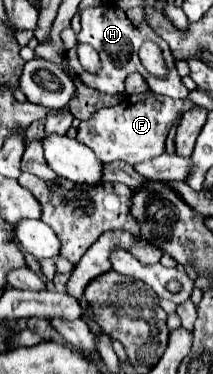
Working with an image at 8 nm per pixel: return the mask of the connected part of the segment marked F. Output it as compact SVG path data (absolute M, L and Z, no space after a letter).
M135 94L135 96L129 96L129 100L125 102L125 98L113 106L113 108L101 108L97 110L89 120L81 122L79 124L79 130L77 130L77 140L85 146L89 146L95 156L101 160L101 162L117 162L117 160L123 160L131 166L139 164L139 162L145 162L145 160L151 160L151 158L157 158L165 152L165 138L169 134L169 128L172 127L174 121L179 115L183 115L187 110L192 108L195 104L188 100L173 100L169 96L163 96L163 94Z

